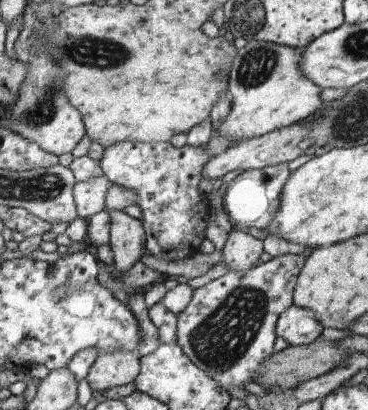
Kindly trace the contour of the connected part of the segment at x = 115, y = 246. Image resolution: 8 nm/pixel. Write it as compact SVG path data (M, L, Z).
M122 210L109 212L112 217L110 246L115 254L115 268L119 272L130 272L147 249L147 234L141 220L128 216Z

